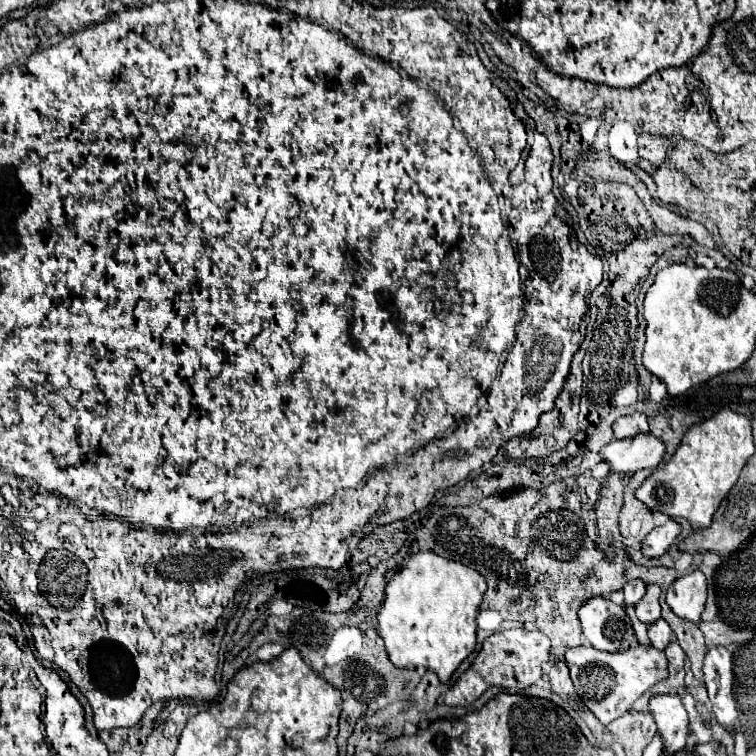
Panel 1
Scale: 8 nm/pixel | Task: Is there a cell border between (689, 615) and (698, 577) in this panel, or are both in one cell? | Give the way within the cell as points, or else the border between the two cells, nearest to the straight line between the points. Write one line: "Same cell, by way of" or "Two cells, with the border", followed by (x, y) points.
Same cell, by way of (693, 605)

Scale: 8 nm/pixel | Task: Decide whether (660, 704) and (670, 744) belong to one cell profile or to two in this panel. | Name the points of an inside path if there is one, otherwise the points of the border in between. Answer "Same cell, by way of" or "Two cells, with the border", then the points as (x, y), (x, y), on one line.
Same cell, by way of (670, 724)

